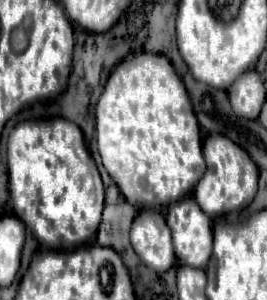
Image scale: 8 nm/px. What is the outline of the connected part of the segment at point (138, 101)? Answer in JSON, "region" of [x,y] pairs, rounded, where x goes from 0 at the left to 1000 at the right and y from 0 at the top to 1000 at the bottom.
{"region":[[[532,173],[419,233],[360,347],[360,460],[390,560],[487,680],[629,687],[697,660],[764,580],[749,420],[712,320],[607,180]]]}

